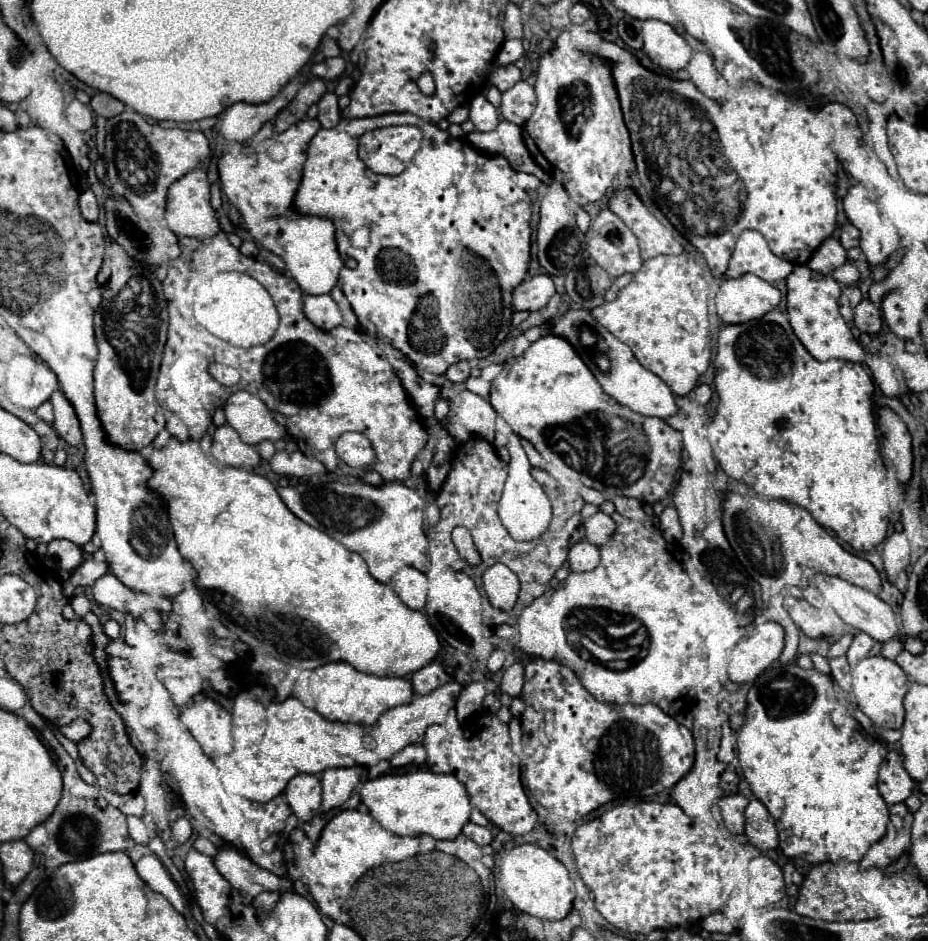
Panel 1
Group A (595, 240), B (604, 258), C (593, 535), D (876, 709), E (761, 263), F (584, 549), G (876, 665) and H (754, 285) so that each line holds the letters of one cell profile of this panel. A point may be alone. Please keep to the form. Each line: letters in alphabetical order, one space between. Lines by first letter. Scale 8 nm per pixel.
A B
C
D G
E
F
H

